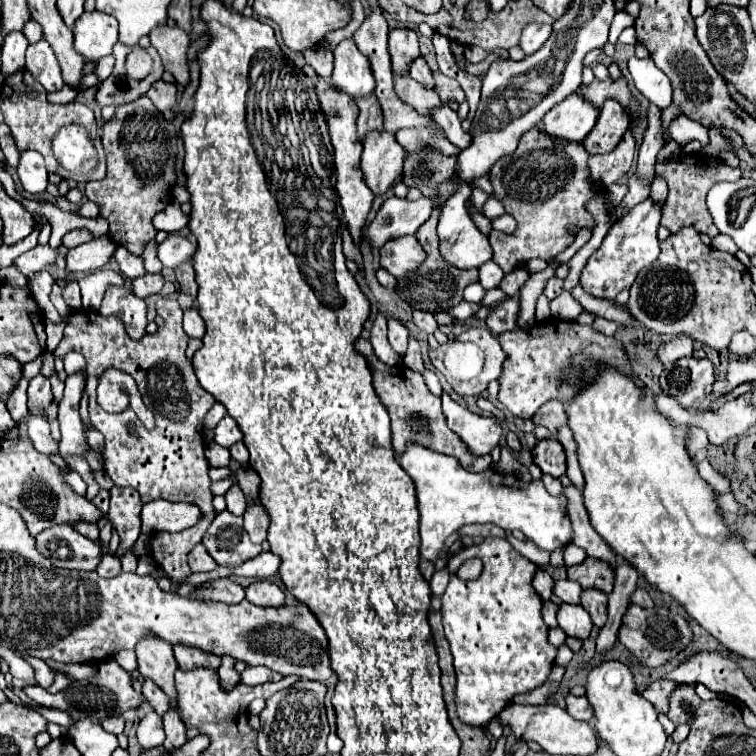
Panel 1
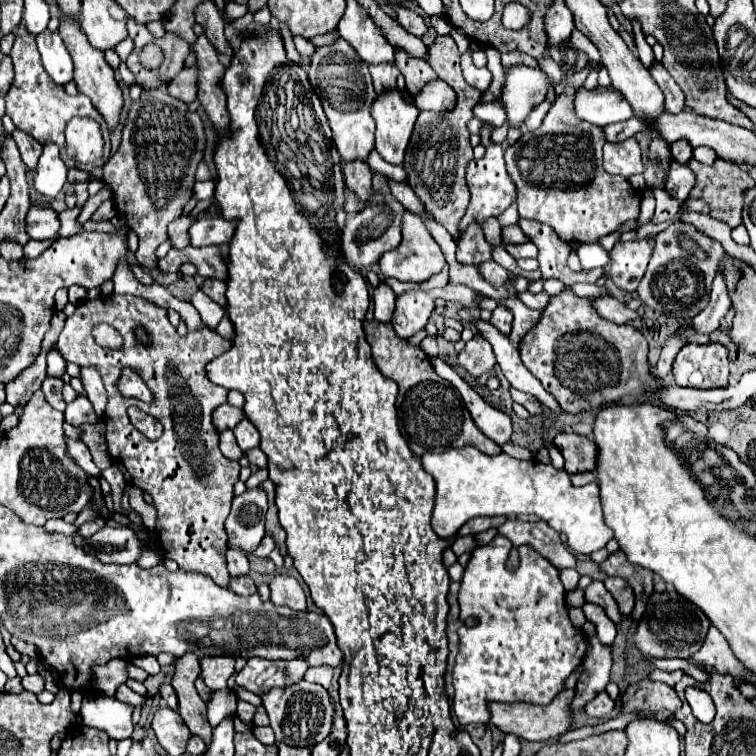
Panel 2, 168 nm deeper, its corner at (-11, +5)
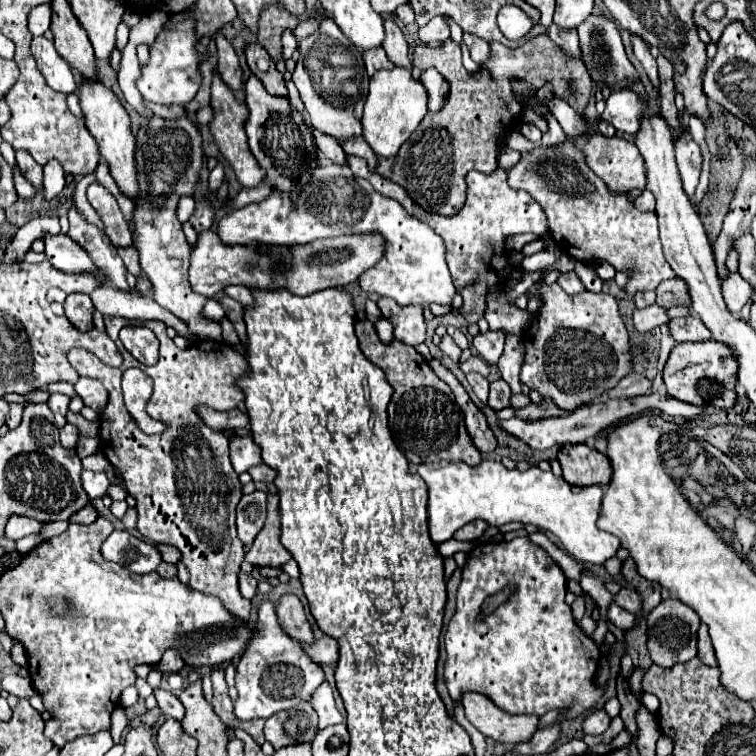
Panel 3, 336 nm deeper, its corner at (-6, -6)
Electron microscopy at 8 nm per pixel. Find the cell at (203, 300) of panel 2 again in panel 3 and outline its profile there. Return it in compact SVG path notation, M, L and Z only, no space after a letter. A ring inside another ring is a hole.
M208 299L206 307L204 307L204 315L214 319L214 321L220 321L224 317L224 309L222 309L222 305L216 299Z

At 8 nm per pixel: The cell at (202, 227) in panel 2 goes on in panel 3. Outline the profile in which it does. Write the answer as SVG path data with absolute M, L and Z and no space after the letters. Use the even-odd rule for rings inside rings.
M326 163L326 165L316 167L310 175L310 181L300 189L296 201L292 201L290 193L276 189L264 201L250 203L244 209L232 211L220 221L218 235L224 243L230 243L230 245L236 245L236 243L240 245L260 245L260 243L262 245L298 245L298 243L310 243L322 237L358 235L358 229L370 229L368 233L384 237L382 259L358 277L358 283L366 293L378 293L384 297L392 297L398 305L430 305L430 303L450 305L456 291L454 291L454 283L450 277L450 269L446 265L446 247L444 247L442 237L438 239L438 235L434 233L430 225L408 215L398 201L384 197L374 187L370 187L366 179L352 175L348 165Z

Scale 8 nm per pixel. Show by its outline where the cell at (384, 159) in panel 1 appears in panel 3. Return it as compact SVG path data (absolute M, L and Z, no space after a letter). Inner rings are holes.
M406 67L380 69L370 77L370 89L364 103L362 115L362 133L372 151L378 155L390 157L396 155L400 145L412 135L428 113L428 91L420 79L412 77L412 71Z

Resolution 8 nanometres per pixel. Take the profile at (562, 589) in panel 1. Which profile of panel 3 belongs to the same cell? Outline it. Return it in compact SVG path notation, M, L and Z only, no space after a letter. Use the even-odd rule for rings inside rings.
M612 603L610 605L610 623L614 623L622 631L628 631L628 629L632 629L636 625L636 615L628 613L628 611L622 611L622 607Z

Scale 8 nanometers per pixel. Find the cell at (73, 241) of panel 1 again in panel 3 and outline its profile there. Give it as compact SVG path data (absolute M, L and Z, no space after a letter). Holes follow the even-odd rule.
M134 247L118 249L118 255L122 257L122 261L124 261L126 269L128 269L132 275L136 275L136 277L140 277L140 275L142 275L142 269L140 269L140 263L138 263L138 251L136 251Z

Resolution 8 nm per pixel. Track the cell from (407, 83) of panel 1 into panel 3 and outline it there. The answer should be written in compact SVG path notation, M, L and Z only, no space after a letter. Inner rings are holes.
M384 21L384 29L386 29L386 37L382 41L382 49L386 51L388 59L394 65L412 67L412 63L408 59L408 43L406 43L406 37L404 37L402 29L398 27L398 23Z

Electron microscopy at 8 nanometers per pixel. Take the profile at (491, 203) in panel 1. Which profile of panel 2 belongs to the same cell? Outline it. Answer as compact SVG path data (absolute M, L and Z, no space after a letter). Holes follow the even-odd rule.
M511 204L501 216L499 216L499 222L501 226L509 226L509 224L517 224L519 220L519 214L517 214L517 204Z

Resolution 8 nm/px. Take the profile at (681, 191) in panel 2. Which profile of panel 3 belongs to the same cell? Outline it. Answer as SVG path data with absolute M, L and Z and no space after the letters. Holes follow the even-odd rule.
M686 131L676 143L676 165L682 177L682 185L686 187L686 193L694 195L702 171L702 151L690 131Z

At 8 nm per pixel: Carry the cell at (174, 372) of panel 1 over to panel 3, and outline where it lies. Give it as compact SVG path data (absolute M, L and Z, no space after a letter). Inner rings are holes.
M104 317L110 339L118 345L124 363L118 369L106 367L96 355L84 349L68 353L70 365L78 375L98 379L110 393L108 407L102 411L102 453L120 469L128 493L136 499L138 523L142 537L154 543L174 545L182 551L182 563L190 571L190 587L208 595L216 595L222 605L242 623L250 621L250 601L238 591L238 573L244 559L244 545L236 535L236 505L242 497L242 483L232 471L226 435L212 433L194 413L192 407L206 403L210 407L236 407L244 401L242 389L236 385L248 373L248 361L230 345L220 341L198 341L190 349L178 349L166 335L162 321L128 321L122 317ZM126 325L144 325L160 339L160 359L148 367L136 361L118 339L118 331ZM128 367L138 367L154 379L154 393L148 413L168 421L170 427L160 435L146 435L126 411L120 379Z

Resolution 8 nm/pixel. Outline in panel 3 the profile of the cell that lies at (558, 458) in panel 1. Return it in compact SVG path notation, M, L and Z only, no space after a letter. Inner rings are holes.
M566 445L558 453L564 481L570 485L608 485L612 477L610 459L588 445Z

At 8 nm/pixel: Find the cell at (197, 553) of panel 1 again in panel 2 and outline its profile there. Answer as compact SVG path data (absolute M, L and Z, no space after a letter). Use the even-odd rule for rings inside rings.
M227 548L225 560L227 560L227 570L233 576L239 576L239 574L247 574L249 572L249 562L247 562L247 556L243 556L243 552L235 552L233 548Z

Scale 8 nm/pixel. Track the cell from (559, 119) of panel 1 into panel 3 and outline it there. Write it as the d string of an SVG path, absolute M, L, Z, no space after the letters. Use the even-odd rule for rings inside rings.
M614 91L606 101L602 119L612 123L622 133L636 135L646 103L648 101L642 99L642 95L636 91Z

